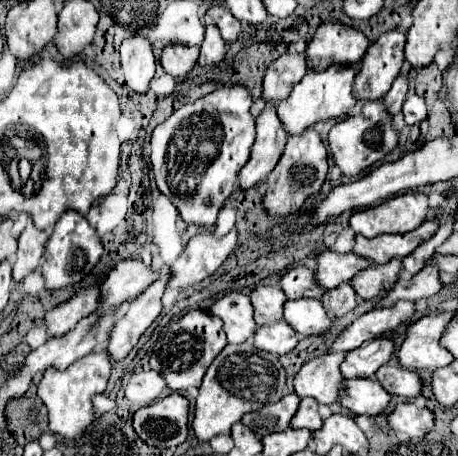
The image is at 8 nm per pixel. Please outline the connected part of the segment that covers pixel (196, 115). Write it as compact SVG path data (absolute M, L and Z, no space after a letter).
M218 84L218 88L196 102L188 102L180 106L170 118L158 124L152 132L152 170L156 178L156 186L162 194L166 194L172 204L178 208L180 216L188 224L212 226L216 222L216 214L222 208L224 200L232 194L234 182L238 178L238 170L248 162L250 148L256 138L254 116L250 114L252 96L242 84Z

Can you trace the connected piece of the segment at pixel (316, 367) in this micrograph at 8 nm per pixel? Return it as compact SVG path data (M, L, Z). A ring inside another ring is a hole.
M324 354L306 362L294 376L296 394L310 396L318 404L332 404L340 392L340 364L344 354Z

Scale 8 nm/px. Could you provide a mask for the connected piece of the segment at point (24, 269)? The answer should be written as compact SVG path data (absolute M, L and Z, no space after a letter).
M28 222L24 232L18 238L18 252L16 252L16 262L12 276L14 280L22 280L26 274L30 274L34 268L38 268L40 258L44 256L44 246L46 246L48 234L38 230L34 222Z

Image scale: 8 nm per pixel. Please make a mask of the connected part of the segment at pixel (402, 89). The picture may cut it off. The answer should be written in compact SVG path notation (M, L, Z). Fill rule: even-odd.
M398 76L390 88L390 92L384 98L384 104L388 108L390 114L398 114L402 108L402 102L406 100L406 92L408 92L408 78L406 76Z

